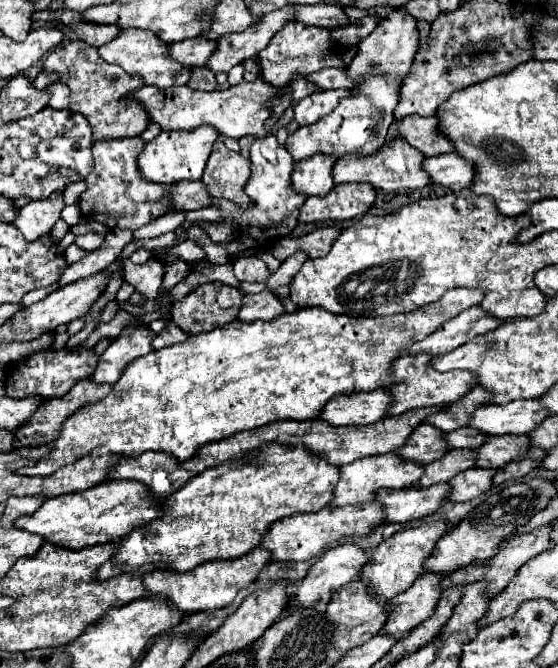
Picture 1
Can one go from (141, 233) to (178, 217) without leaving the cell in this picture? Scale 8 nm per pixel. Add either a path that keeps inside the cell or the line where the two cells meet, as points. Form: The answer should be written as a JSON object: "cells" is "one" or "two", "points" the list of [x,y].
{"cells":"one","points":[[159,226]]}

